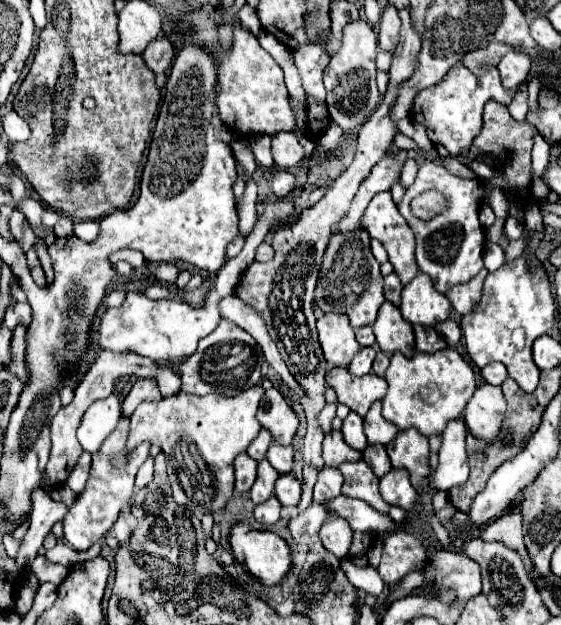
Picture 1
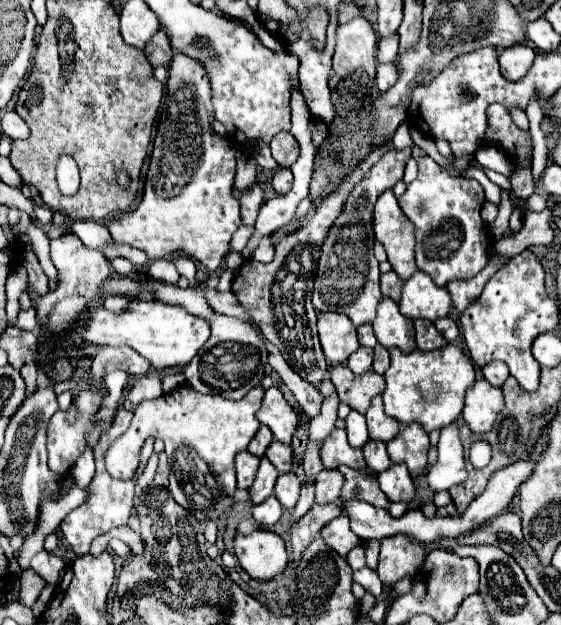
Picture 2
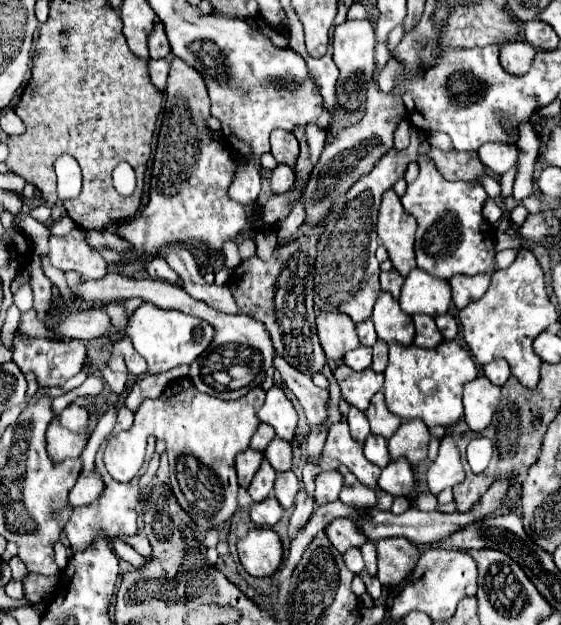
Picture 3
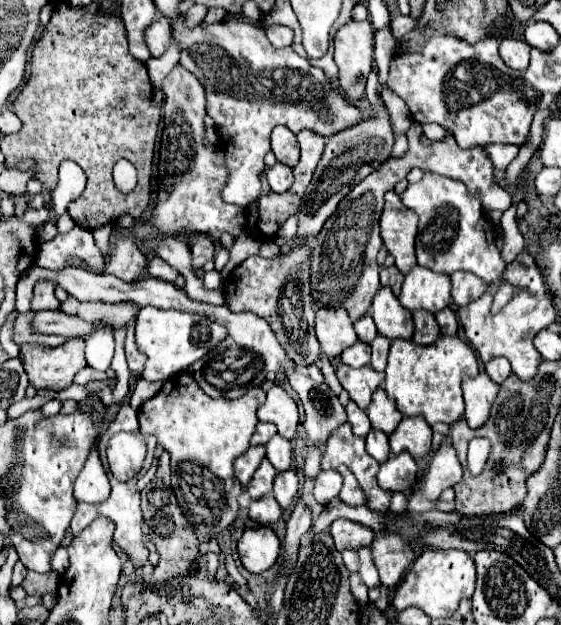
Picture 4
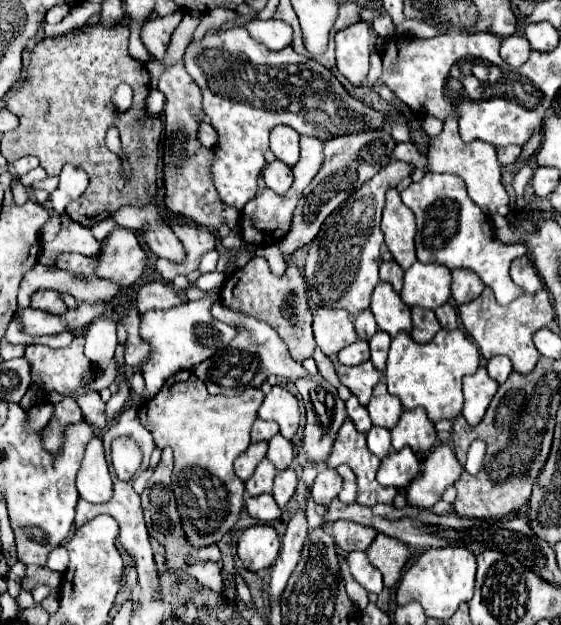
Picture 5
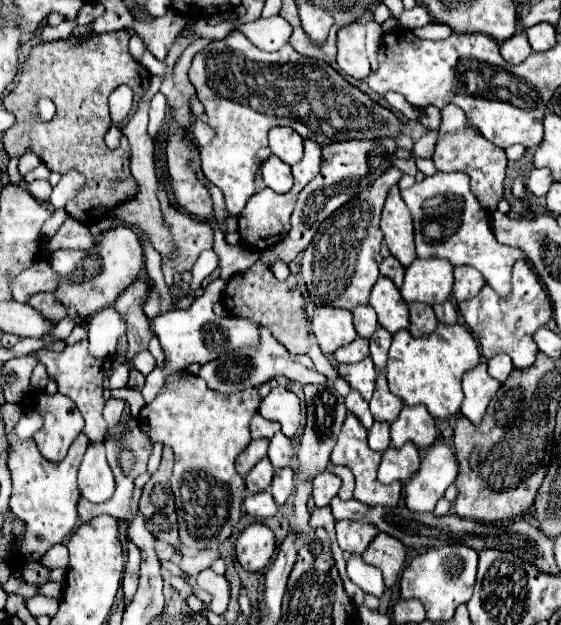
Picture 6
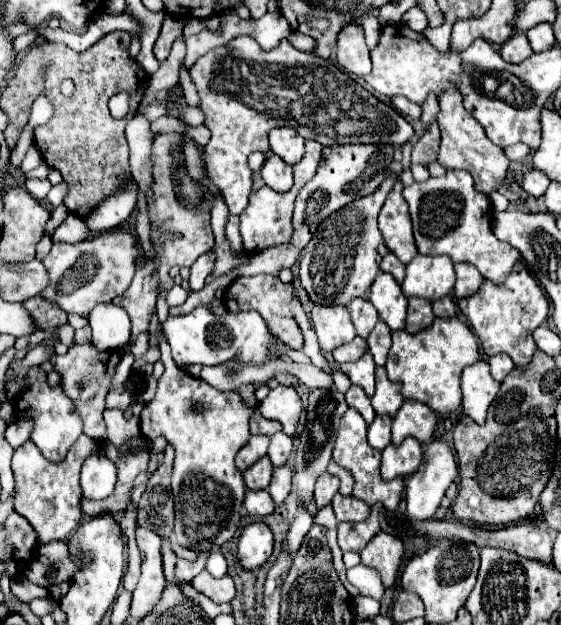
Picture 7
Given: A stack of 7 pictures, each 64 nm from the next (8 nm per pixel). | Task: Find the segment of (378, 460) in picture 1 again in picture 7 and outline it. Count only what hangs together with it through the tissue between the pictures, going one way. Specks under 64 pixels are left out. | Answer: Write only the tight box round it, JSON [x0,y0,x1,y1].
[368,416,392,450]

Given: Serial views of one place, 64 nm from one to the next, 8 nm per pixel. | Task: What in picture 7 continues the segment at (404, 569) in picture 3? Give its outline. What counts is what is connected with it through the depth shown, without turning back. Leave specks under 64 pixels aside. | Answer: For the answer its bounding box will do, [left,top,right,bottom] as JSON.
[360,532,404,588]

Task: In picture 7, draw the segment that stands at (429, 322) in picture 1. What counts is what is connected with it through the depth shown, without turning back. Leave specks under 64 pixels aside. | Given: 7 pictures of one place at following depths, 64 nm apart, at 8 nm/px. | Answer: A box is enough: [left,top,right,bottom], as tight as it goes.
[402,254,454,300]

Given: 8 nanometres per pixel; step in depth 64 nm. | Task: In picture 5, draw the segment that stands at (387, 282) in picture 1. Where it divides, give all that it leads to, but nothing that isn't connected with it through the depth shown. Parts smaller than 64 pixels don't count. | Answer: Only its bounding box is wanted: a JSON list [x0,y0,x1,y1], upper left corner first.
[380,260,404,292]

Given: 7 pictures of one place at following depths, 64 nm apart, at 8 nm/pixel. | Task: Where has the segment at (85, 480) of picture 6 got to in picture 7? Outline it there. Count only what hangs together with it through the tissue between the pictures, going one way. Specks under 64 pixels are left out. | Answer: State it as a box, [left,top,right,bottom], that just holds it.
[80,454,116,500]

